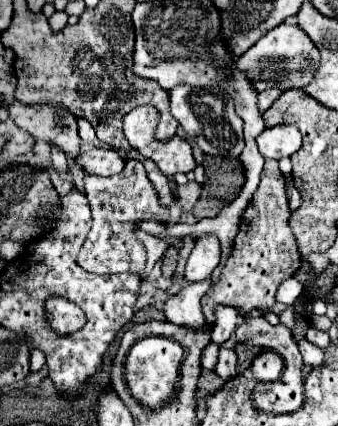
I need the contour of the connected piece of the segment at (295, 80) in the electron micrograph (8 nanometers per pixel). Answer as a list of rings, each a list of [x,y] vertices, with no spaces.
[[[281,23],[267,35],[263,35],[247,53],[243,53],[237,63],[239,69],[245,69],[249,73],[253,85],[257,85],[257,89],[263,91],[269,85],[275,85],[277,81],[279,85],[285,85],[285,89],[307,87],[313,81],[317,67],[321,65],[321,57],[319,49],[313,45],[309,35],[299,25]]]

